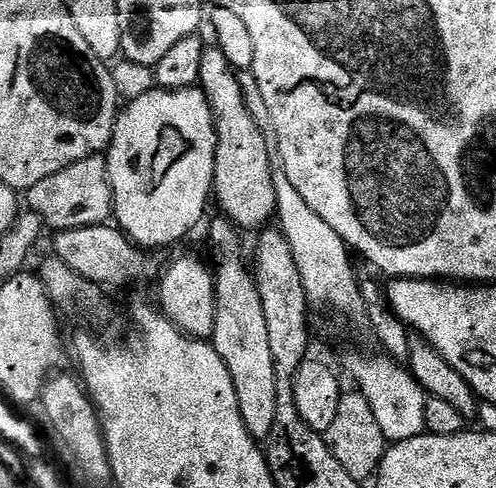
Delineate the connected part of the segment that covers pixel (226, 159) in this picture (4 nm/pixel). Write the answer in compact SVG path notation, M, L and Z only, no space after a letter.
M216 44L207 45L204 60L200 60L200 76L198 77L200 89L206 95L210 111L214 117L214 130L218 134L216 156L214 157L214 189L213 201L218 201L221 213L239 231L254 230L258 232L267 225L266 222L275 217L278 205L276 204L275 188L272 184L272 146L264 133L263 127L254 119L250 105L244 100L244 92L238 83L238 74L233 66L228 64L228 56L220 52Z

